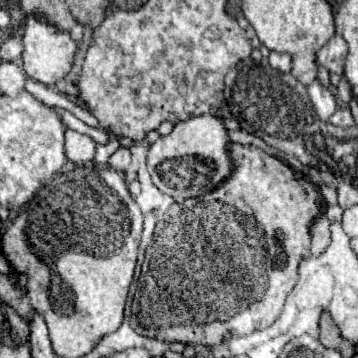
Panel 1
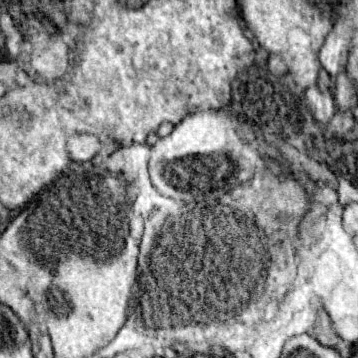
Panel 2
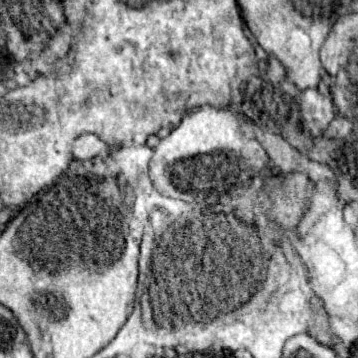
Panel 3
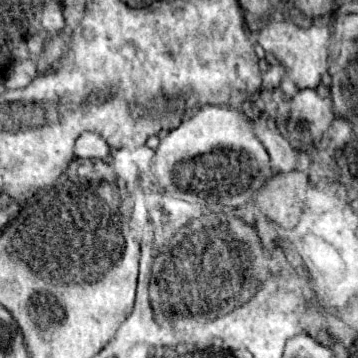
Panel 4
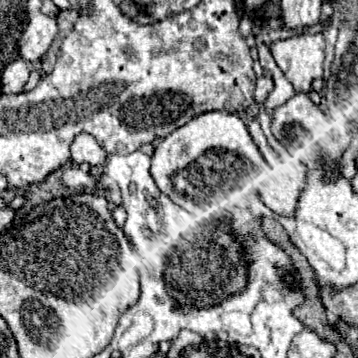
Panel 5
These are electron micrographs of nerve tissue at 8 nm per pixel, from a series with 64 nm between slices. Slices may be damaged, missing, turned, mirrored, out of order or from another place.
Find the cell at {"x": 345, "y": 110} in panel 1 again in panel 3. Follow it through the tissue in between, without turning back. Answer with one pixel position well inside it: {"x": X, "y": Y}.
{"x": 341, "y": 127}

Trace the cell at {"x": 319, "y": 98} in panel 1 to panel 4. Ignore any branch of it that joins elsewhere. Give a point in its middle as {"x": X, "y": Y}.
{"x": 311, "y": 116}

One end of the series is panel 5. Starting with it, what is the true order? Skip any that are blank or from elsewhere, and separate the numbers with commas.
5, 4, 3, 2, 1

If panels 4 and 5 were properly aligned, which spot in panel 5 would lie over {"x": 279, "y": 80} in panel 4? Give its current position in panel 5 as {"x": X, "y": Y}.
{"x": 273, "y": 85}

